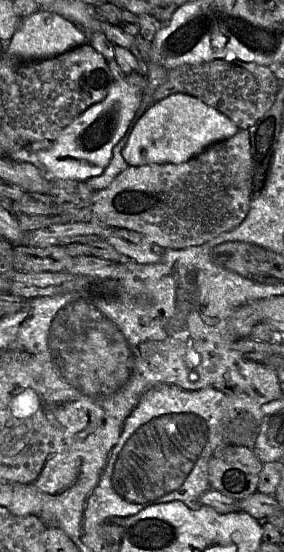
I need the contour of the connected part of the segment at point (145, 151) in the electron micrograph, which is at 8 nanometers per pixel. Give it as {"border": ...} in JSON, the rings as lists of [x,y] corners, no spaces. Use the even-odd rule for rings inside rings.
{"border":[[[182,93],[171,94],[151,105],[135,122],[122,155],[129,166],[180,164],[192,159],[212,144],[234,136],[238,130],[228,117],[199,98]]]}

